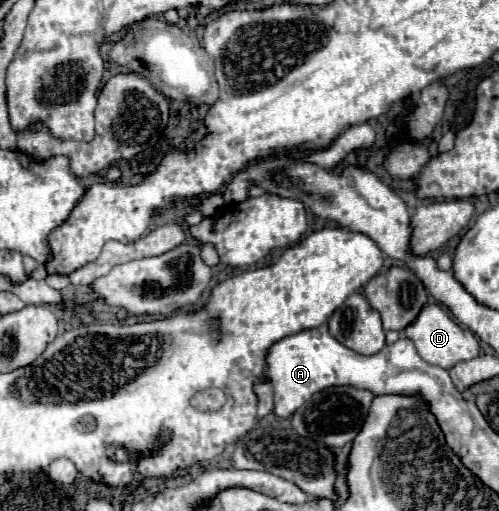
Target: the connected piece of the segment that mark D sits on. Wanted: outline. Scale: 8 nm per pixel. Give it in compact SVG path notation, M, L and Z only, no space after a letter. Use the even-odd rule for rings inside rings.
M428 304L428 306L424 306L422 312L420 312L420 316L416 318L416 322L410 324L402 334L414 342L418 354L420 354L428 364L440 366L440 368L444 368L444 370L450 370L450 368L456 366L458 362L472 360L472 358L476 358L476 356L482 354L478 338L476 338L468 328L460 328L438 304Z

